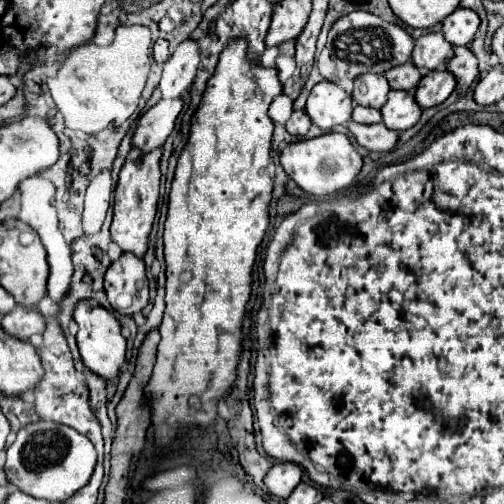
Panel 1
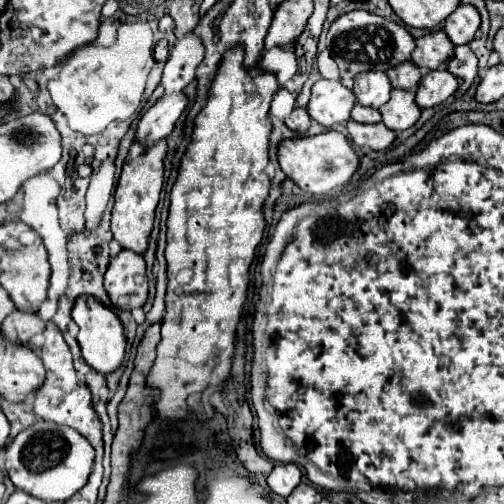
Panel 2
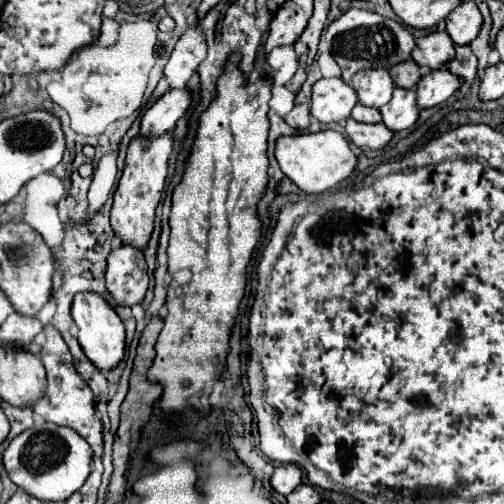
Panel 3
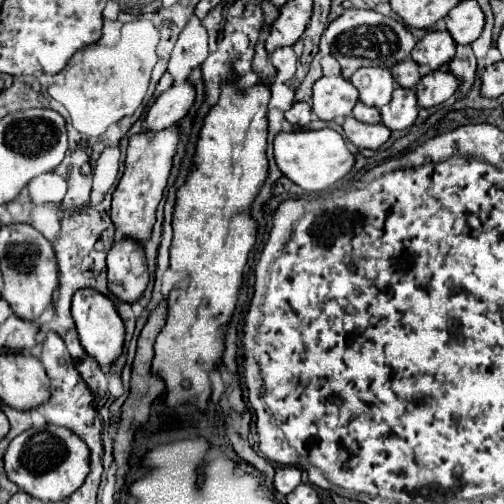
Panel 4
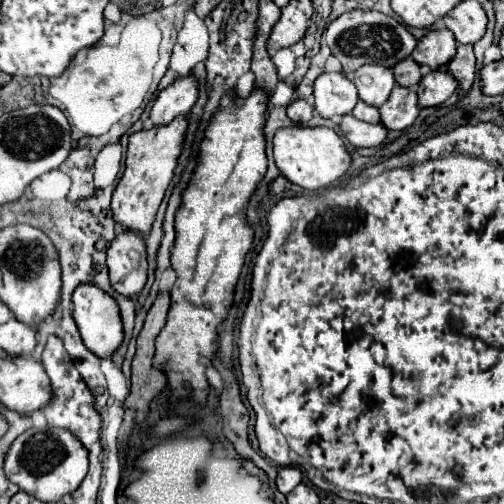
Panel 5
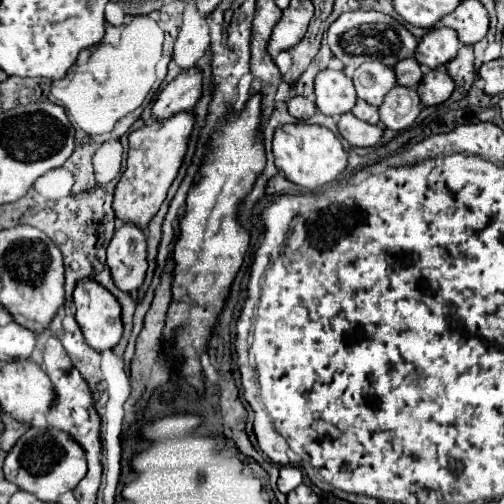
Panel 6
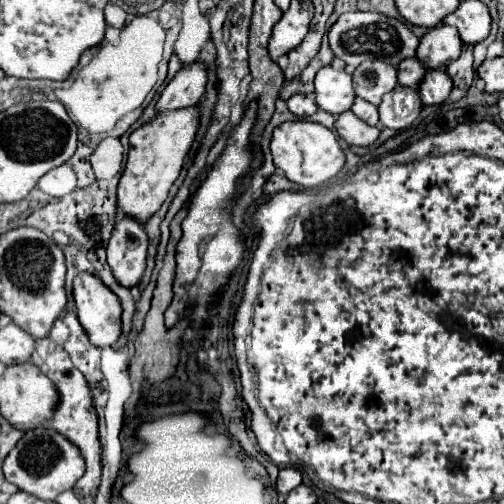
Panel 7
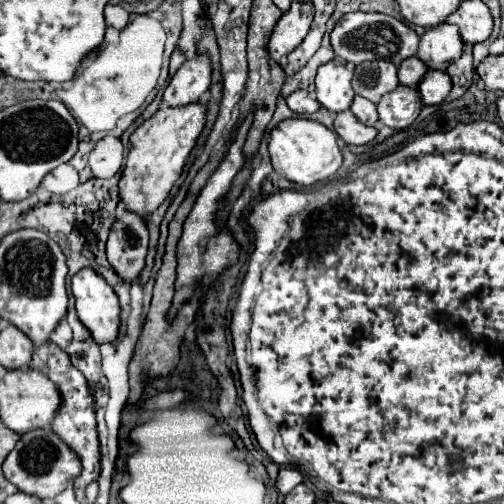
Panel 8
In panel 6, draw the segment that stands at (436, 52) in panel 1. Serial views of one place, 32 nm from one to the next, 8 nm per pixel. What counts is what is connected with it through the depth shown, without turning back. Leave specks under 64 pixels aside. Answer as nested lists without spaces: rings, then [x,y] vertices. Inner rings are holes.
[[[432,28],[416,48],[416,60],[428,68],[446,66],[448,60],[456,58],[460,40],[452,28]]]

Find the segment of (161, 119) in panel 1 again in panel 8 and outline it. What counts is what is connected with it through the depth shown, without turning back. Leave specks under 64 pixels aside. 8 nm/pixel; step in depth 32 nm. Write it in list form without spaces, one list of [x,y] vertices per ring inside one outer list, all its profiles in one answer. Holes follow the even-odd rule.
[[[196,54],[192,60],[186,60],[164,90],[162,102],[168,106],[186,106],[198,102],[210,88],[212,64],[208,54]]]

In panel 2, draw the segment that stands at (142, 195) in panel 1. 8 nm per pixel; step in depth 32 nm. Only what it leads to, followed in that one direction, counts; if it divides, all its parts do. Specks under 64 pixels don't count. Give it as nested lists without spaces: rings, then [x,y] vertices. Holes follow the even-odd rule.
[[[136,140],[128,150],[126,164],[122,168],[112,208],[112,234],[122,248],[132,248],[134,252],[144,252],[154,226],[154,212],[160,202],[160,192],[164,184],[164,158],[168,154],[168,140],[158,140],[154,146],[140,146]]]

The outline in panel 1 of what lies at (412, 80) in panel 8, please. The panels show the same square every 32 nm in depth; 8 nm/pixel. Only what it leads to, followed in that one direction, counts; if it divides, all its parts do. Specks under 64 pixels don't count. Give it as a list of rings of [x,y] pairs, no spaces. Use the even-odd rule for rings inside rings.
[[[408,62],[408,64],[400,64],[396,68],[390,68],[386,72],[386,78],[388,78],[388,84],[390,88],[394,90],[414,90],[422,78],[422,74],[418,72],[418,68]]]

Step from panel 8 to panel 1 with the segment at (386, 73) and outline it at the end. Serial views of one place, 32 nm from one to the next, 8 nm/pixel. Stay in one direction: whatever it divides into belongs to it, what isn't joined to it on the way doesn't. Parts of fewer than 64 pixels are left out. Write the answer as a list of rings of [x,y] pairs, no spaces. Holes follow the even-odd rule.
[[[364,74],[354,80],[352,98],[360,106],[382,108],[388,100],[388,92],[390,92],[390,86],[384,74]]]

